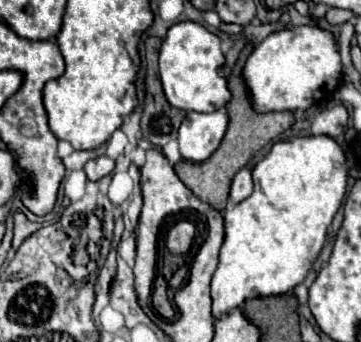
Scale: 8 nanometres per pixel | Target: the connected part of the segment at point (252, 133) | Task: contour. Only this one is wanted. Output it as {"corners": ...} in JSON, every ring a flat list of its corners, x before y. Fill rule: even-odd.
{"corners":[[254,44,244,46,244,50,238,56,236,66,232,68,232,74,228,76,228,88,232,92,232,98,230,98,230,104,226,104,226,110,228,110,230,124,228,124,228,130,226,130,226,136,224,136,220,148,204,164,188,164,186,160,182,160,174,166,176,176,186,184,186,188,190,188,194,192,194,196,198,196,202,202,210,204,212,208,216,208,220,212,226,208,230,182,232,182,234,174,248,164,248,160,254,152,258,152,264,144,268,144,270,140,274,140,278,134,282,134,284,130,288,130,294,124,292,112,272,112,272,114,254,112,254,108,248,100,248,94,246,94,244,80,242,80,242,68,244,68,244,62,250,56,252,48,254,48]]}

